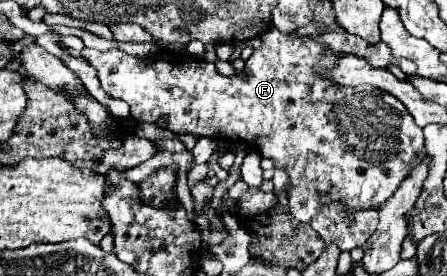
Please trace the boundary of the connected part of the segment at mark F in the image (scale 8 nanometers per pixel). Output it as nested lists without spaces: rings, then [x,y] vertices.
[[[269,28],[269,32],[265,32],[265,36],[259,36],[259,38],[261,38],[261,46],[245,62],[245,70],[243,70],[245,78],[241,74],[225,78],[217,72],[213,62],[207,62],[205,58],[191,58],[191,56],[179,54],[179,52],[157,52],[151,58],[135,58],[135,56],[129,56],[129,54],[125,54],[121,50],[115,50],[115,48],[107,50],[107,52],[99,52],[99,50],[93,50],[93,48],[83,48],[81,58],[85,58],[97,70],[97,78],[101,78],[101,88],[109,96],[125,100],[131,106],[131,116],[137,118],[139,122],[157,122],[159,118],[165,118],[173,132],[187,132],[187,134],[197,134],[197,136],[207,136],[207,138],[225,139],[225,141],[239,140],[241,142],[243,140],[243,142],[255,146],[261,152],[263,158],[271,158],[275,162],[275,168],[283,168],[289,176],[289,212],[295,220],[307,224],[321,210],[321,206],[329,204],[329,202],[341,202],[341,204],[345,204],[345,208],[349,212],[379,208],[389,196],[393,196],[397,186],[407,176],[409,164],[415,160],[415,152],[423,148],[423,142],[425,142],[423,140],[423,130],[413,122],[413,118],[409,116],[409,112],[403,108],[403,104],[399,100],[391,98],[389,104],[383,102],[383,92],[381,90],[371,86],[343,88],[338,83],[325,78],[323,56],[325,56],[325,50],[331,50],[331,48],[325,48],[325,46],[321,46],[321,44],[309,40],[309,38],[291,38],[289,34],[279,32],[277,28]]]

